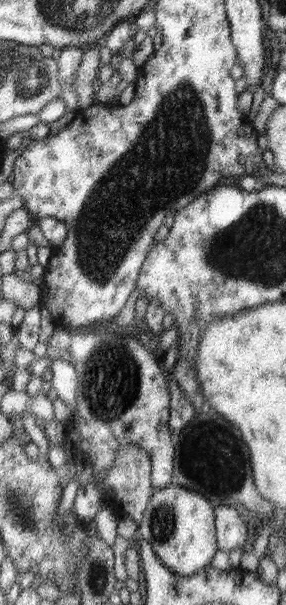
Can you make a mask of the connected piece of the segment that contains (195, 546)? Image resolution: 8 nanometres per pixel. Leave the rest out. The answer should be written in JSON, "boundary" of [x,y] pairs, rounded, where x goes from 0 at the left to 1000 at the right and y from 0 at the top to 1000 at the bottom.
{"boundary":[[[612,797],[535,817],[476,886],[521,896],[563,929],[612,949],[664,952],[727,939],[766,909],[755,863],[755,836],[731,823]]]}

